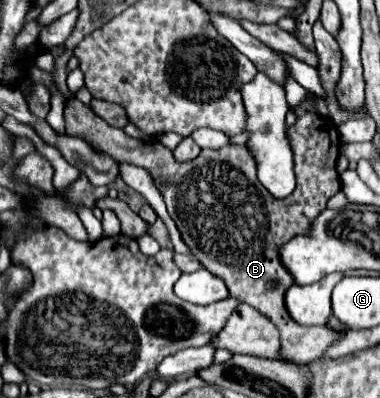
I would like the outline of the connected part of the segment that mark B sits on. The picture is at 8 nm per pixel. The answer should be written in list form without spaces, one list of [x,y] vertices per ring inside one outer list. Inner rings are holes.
[[[76,97],[72,99],[72,105],[66,105],[64,109],[64,121],[66,121],[66,135],[70,137],[80,137],[86,141],[92,149],[108,153],[116,161],[128,161],[136,167],[144,167],[150,177],[154,179],[154,185],[164,197],[168,215],[174,219],[184,243],[188,245],[190,253],[216,277],[220,277],[228,291],[234,297],[240,297],[244,303],[252,305],[264,317],[268,317],[278,329],[280,329],[280,339],[282,339],[282,357],[290,363],[304,365],[308,361],[314,361],[320,357],[320,353],[326,353],[328,347],[332,347],[336,341],[342,339],[344,333],[332,329],[332,327],[302,327],[298,325],[290,315],[284,305],[284,295],[286,291],[294,285],[294,277],[290,271],[280,263],[280,247],[288,243],[290,239],[298,235],[306,235],[310,231],[312,221],[320,215],[320,211],[326,209],[326,203],[332,195],[340,191],[340,177],[336,173],[336,159],[340,155],[340,135],[332,119],[320,117],[312,113],[312,103],[304,103],[306,109],[304,113],[298,115],[298,123],[288,129],[288,137],[292,141],[292,151],[294,151],[294,163],[296,163],[296,189],[290,197],[284,201],[274,199],[256,179],[256,163],[252,161],[252,155],[248,153],[246,145],[226,145],[222,149],[202,149],[196,161],[186,161],[178,163],[172,157],[172,151],[166,149],[162,143],[142,143],[138,139],[128,137],[122,129],[110,127],[106,121],[102,121],[94,111],[86,105],[82,105]]]

